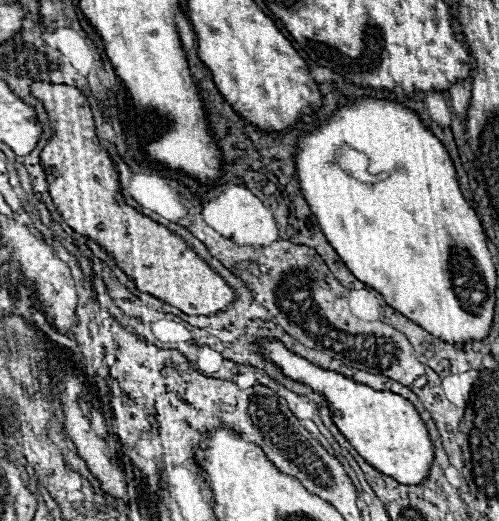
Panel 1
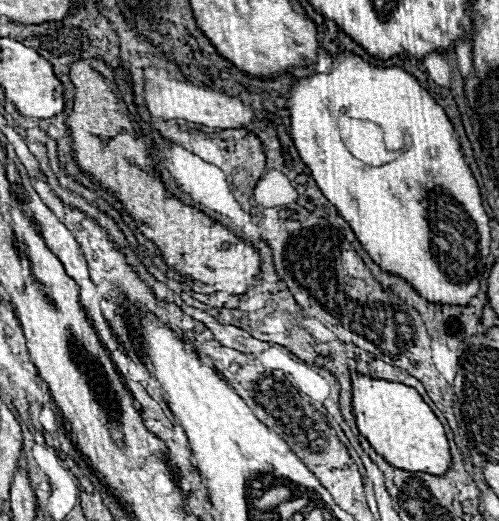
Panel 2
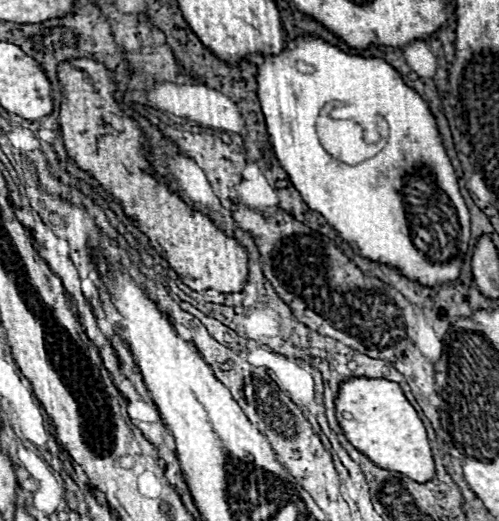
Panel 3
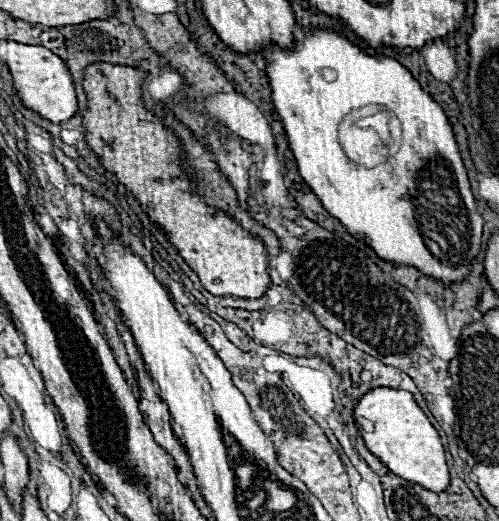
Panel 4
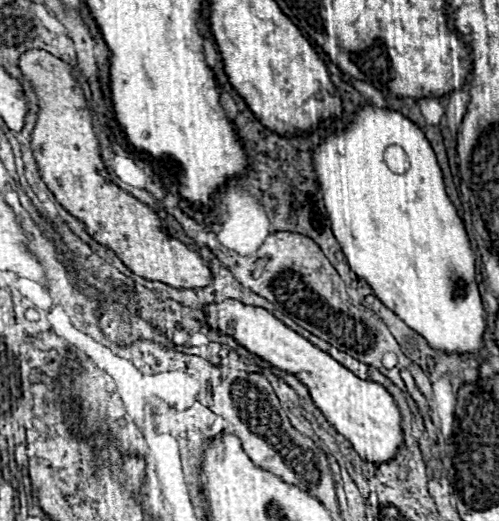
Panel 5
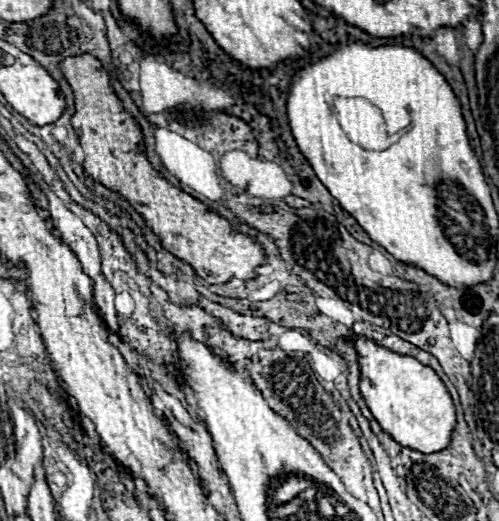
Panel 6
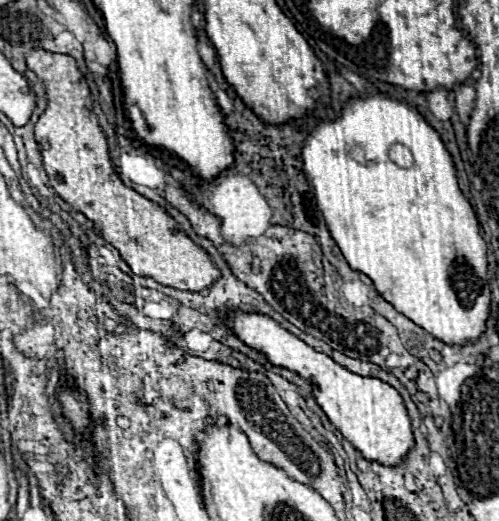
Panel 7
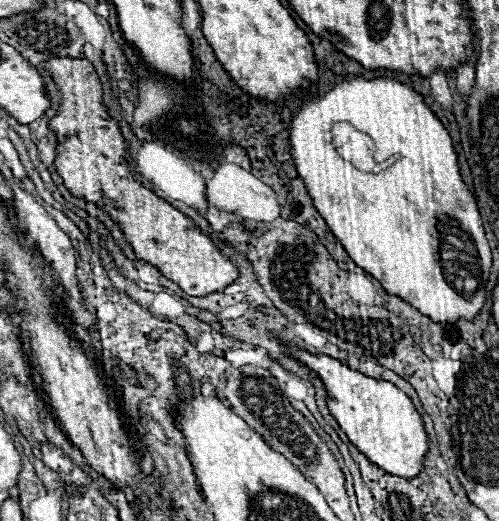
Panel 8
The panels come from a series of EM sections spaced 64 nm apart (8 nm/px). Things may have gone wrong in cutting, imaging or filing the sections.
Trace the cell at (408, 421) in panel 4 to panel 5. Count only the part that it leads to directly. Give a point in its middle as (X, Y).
(366, 414)

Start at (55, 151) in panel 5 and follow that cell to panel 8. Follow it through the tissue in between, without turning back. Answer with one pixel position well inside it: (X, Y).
(95, 167)

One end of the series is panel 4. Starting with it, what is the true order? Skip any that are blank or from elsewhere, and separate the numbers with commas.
4, 3, 2, 6, 8, 1, 7, 5

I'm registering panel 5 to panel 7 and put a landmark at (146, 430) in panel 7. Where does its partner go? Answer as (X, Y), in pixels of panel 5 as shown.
(144, 429)

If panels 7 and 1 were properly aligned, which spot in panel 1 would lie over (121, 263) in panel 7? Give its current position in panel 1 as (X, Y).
(126, 288)

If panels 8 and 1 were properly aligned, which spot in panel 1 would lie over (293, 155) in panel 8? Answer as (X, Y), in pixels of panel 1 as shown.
(293, 173)

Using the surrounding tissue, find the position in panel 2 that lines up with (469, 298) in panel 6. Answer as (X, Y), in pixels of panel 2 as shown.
(451, 327)

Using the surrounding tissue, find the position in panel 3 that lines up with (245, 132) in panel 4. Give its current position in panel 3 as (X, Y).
(228, 127)

